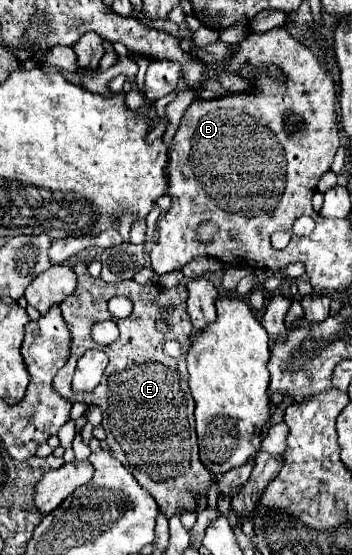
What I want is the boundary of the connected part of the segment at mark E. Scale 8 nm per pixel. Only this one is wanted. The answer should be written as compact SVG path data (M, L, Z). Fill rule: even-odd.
M77 263L75 267L73 267L73 271L77 273L77 293L73 293L73 297L67 297L59 307L61 307L61 311L63 311L63 317L65 317L65 323L67 323L67 327L69 327L69 331L71 331L71 347L69 347L69 359L67 359L67 363L65 363L65 367L53 377L53 387L55 387L55 391L61 395L61 397L65 397L67 401L71 401L71 403L75 403L75 401L79 401L79 403L85 403L85 405L95 405L95 407L99 407L101 409L101 415L103 415L103 429L105 429L105 433L107 433L107 439L105 439L105 443L107 443L107 447L113 451L113 455L133 473L133 477L139 481L139 485L141 487L145 487L151 495L153 495L153 499L159 503L159 507L161 507L161 511L163 511L163 515L167 517L167 519L171 519L173 515L177 515L179 511L195 511L197 509L197 497L207 497L207 491L209 491L209 487L211 487L211 483L213 483L213 477L209 477L209 471L201 465L201 461L199 461L199 449L197 449L197 435L195 435L195 421L193 421L193 409L195 409L195 401L193 401L193 395L191 395L191 391L189 391L189 385L187 385L187 353L189 353L189 345L191 345L191 335L193 335L193 325L191 325L191 319L189 319L189 315L187 315L187 287L185 285L177 285L177 287L173 287L173 289L165 289L165 287L161 287L161 285L139 285L139 283L135 283L135 281L119 281L117 285L109 285L109 283L105 283L105 281L101 281L101 279L95 279L95 277L91 277L89 275L89 271L87 271L87 265L83 265L83 263ZM115 295L125 295L125 297L129 297L131 301L133 301L133 305L135 305L135 309L133 309L133 313L131 313L131 317L127 317L125 321L121 321L121 319L113 319L111 317L111 313L109 313L109 309L107 309L107 301L111 299L111 297L115 297ZM105 319L113 319L115 323L117 323L117 327L119 327L119 331L121 331L121 335L119 335L119 339L117 341L113 341L111 345L105 345L105 347L99 347L99 345L95 345L95 341L91 339L91 327L95 325L95 323L99 323L99 321L105 321ZM167 319L167 323L169 323L169 331L167 333L161 333L161 331L157 331L157 327L155 327L155 323L158 320ZM169 339L175 339L175 341L179 341L181 343L181 355L179 357L169 357L169 355L165 355L165 351L163 351L163 345L165 345L165 341L169 341ZM95 347L99 347L101 351L105 351L107 353L107 357L109 357L109 365L107 365L107 369L105 369L105 375L103 375L103 379L101 379L101 383L97 385L97 389L93 391L93 393L73 393L71 391L71 379L73 379L73 371L75 371L75 363L77 363L77 359L85 353L85 351L89 351L89 349L95 349Z

